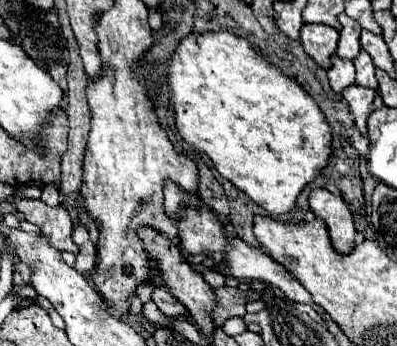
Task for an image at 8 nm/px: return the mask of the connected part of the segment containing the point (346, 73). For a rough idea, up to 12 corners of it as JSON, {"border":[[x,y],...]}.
{"border":[[334,55],[328,81],[336,93],[354,83],[354,63]]}

